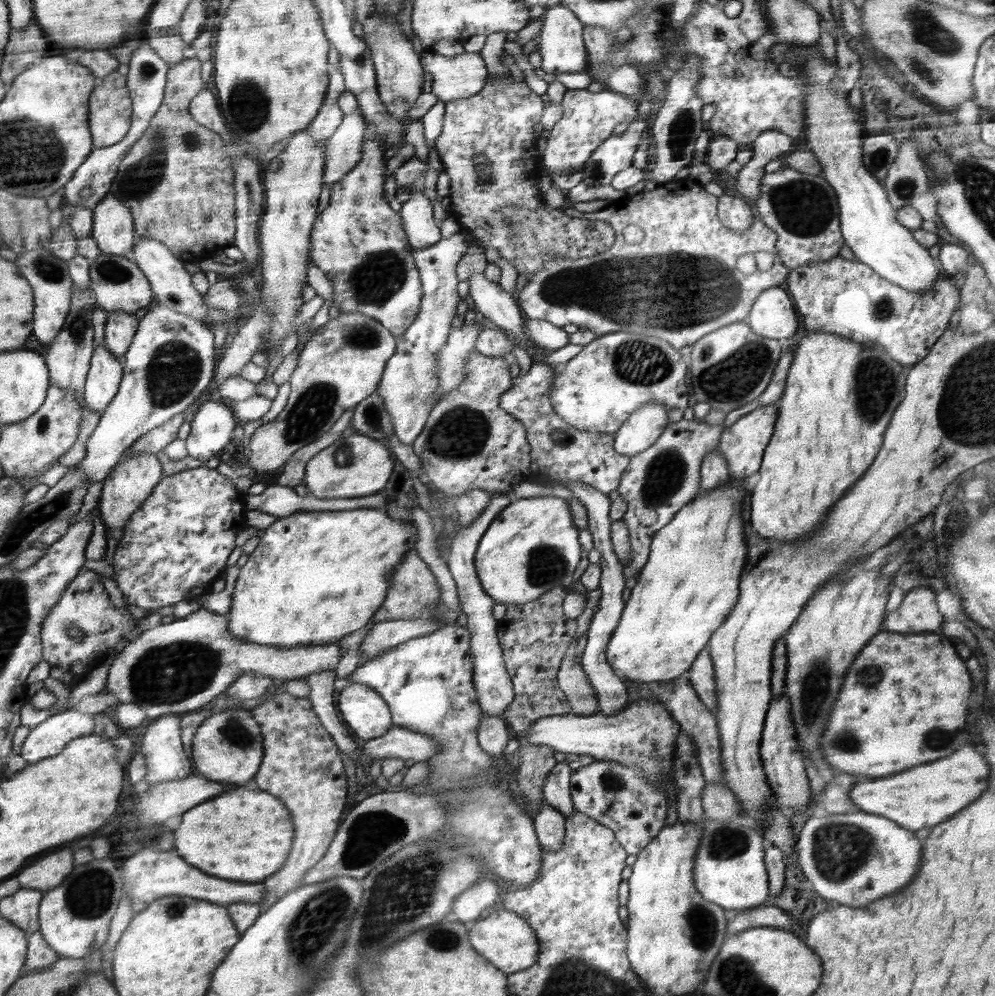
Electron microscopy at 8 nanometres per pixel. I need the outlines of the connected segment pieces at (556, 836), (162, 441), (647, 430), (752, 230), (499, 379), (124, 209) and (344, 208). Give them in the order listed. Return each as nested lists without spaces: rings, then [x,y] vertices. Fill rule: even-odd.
[[[545,803],[541,812],[534,818],[537,824],[538,838],[541,845],[550,851],[560,849],[565,844],[566,818],[565,814],[557,808]]]
[[[186,413],[179,414],[165,425],[154,429],[153,432],[146,434],[140,438],[137,444],[130,448],[130,455],[138,455],[138,453],[156,453],[165,449],[171,442],[178,439],[178,432],[182,428],[182,424],[186,422]]]
[[[662,404],[641,406],[614,434],[618,454],[633,457],[657,441],[669,426],[669,412]]]
[[[685,174],[659,184],[652,191],[643,190],[638,196],[622,196],[596,212],[580,212],[574,207],[565,209],[566,215],[570,217],[608,222],[616,231],[616,240],[604,253],[588,258],[556,260],[554,257],[554,260],[538,269],[528,279],[526,286],[515,294],[525,319],[545,320],[559,327],[566,324],[586,326],[599,337],[620,331],[622,322],[630,322],[632,316],[636,318],[644,314],[646,320],[642,322],[652,322],[652,327],[658,322],[656,326],[660,328],[656,328],[656,336],[670,342],[676,350],[688,344],[692,346],[702,337],[724,326],[744,321],[757,297],[766,289],[783,284],[790,269],[778,258],[777,234],[774,230],[766,226],[760,217],[753,217],[753,224],[742,233],[724,227],[717,217],[718,199],[708,193],[702,184]],[[631,224],[640,226],[644,231],[640,243],[630,244],[622,235],[622,230]],[[760,251],[773,254],[772,267],[767,271],[757,270],[747,275],[738,270],[736,262],[740,256]]]
[[[475,348],[465,366],[465,371],[465,382],[432,406],[422,432],[411,446],[422,459],[427,481],[438,492],[445,494],[450,501],[474,488],[482,488],[490,495],[512,495],[514,484],[532,479],[533,475],[531,470],[528,470],[532,455],[526,427],[518,422],[514,415],[506,413],[500,405],[501,397],[504,396],[506,390],[513,388],[512,378],[508,374],[508,364],[503,358],[480,354]]]
[[[110,192],[94,211],[93,237],[102,247],[102,252],[115,255],[133,252],[138,236],[132,209]]]
[[[367,126],[366,135],[363,137],[363,148],[360,162],[338,182],[332,184],[329,204],[318,216],[313,225],[312,244],[309,252],[312,262],[328,276],[334,284],[334,300],[339,304],[341,313],[362,313],[367,317],[382,322],[390,334],[396,338],[402,337],[408,328],[416,320],[421,310],[421,302],[424,300],[424,288],[421,284],[421,275],[416,260],[413,258],[413,250],[408,244],[405,232],[405,223],[401,213],[388,206],[384,200],[384,162],[382,154],[378,152],[378,142],[372,146],[372,134],[374,126]]]

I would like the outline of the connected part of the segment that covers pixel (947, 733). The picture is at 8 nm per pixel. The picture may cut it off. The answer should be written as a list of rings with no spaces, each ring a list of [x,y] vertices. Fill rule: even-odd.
[[[882,630],[858,653],[857,660],[854,660],[854,670],[850,670],[850,674],[846,673],[846,686],[842,686],[842,698],[838,698],[838,702],[834,704],[834,712],[830,714],[830,726],[826,726],[826,736],[822,736],[822,751],[825,752],[825,758],[830,758],[828,761],[832,768],[838,768],[850,774],[864,774],[864,776],[888,776],[888,774],[906,770],[906,766],[918,766],[930,760],[950,756],[966,742],[964,728],[966,728],[966,714],[968,714],[968,696],[970,696],[970,676],[968,676],[966,664],[958,658],[948,637],[944,634],[938,636],[938,632],[902,634]]]

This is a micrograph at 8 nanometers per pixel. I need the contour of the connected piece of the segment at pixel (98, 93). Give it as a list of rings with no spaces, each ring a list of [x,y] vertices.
[[[116,71],[99,80],[91,100],[90,128],[92,128],[95,148],[106,149],[118,145],[129,135],[134,126],[134,98],[129,88],[129,79]]]

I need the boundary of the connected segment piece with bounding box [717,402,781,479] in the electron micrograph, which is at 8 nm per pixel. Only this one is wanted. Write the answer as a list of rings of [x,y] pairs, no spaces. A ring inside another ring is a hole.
[[[779,402],[770,404],[762,408],[762,406],[740,417],[730,427],[725,427],[725,432],[721,434],[720,445],[717,447],[720,450],[720,454],[724,454],[726,462],[728,462],[728,468],[730,477],[734,478],[748,478],[752,474],[759,472],[762,461],[764,460],[765,450],[768,448],[770,440],[773,438],[774,422],[776,422],[776,416],[779,416],[778,410],[780,410]]]

